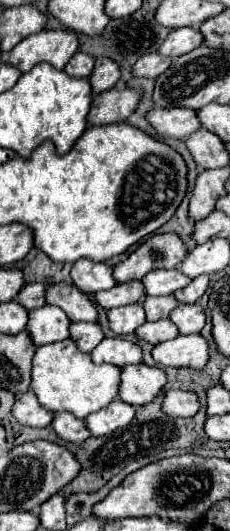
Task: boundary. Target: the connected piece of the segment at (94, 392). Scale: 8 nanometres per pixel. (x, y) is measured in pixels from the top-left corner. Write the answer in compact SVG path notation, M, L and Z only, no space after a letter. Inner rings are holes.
M64 339L52 345L42 345L36 349L32 363L32 383L30 389L38 397L44 409L68 411L78 419L84 419L88 413L100 411L116 399L120 383L120 367L116 365L94 365L88 353L76 349L72 339Z

